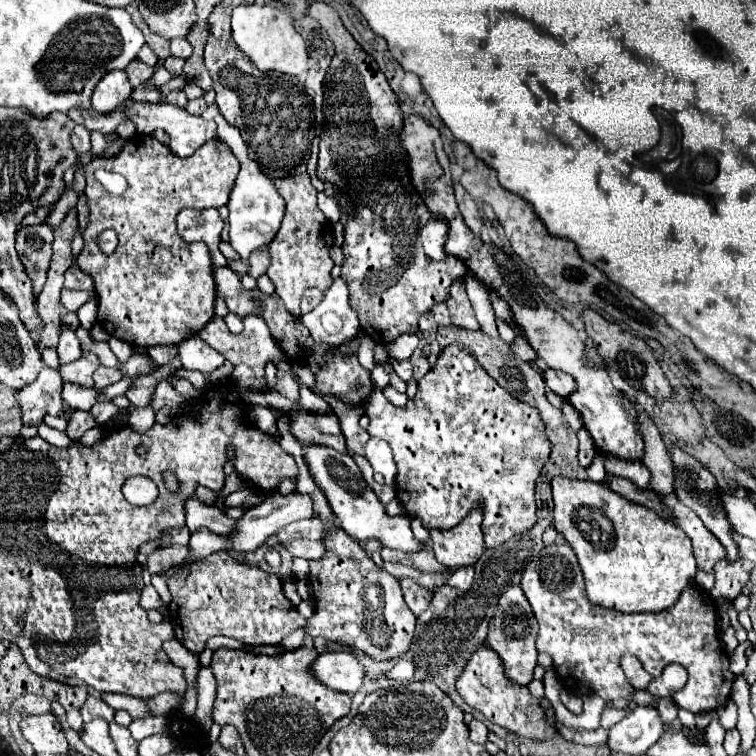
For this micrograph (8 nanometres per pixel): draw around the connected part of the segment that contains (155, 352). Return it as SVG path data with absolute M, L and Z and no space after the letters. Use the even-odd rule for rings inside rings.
M152 347L152 349L148 349L148 353L154 363L166 365L166 363L170 363L170 359L174 359L178 355L178 347L172 347L172 349L170 347Z

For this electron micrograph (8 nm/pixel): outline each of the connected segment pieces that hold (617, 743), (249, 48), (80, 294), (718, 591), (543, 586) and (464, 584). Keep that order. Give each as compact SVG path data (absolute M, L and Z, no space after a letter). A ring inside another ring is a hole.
M636 705L618 725L610 729L608 747L626 755L642 755L666 731L680 733L684 729L680 719L666 725L654 705Z
M256 3L236 7L232 13L232 37L260 71L278 71L294 77L308 71L306 43L302 35L294 29L292 19L276 7L258 7Z
M63 289L61 292L61 303L66 311L76 312L88 299L95 297L96 293L92 291L71 291Z
M720 559L714 565L714 575L716 575L716 585L710 591L710 595L724 595L728 599L736 599L750 579L750 573L742 569L742 559L736 561Z
M550 545L526 567L522 589L540 623L536 649L554 659L554 669L564 685L574 691L594 691L606 701L630 695L630 685L620 667L620 657L628 651L636 655L646 671L658 677L666 663L680 663L688 671L688 683L672 694L679 708L692 713L718 709L730 699L734 675L730 673L726 689L726 669L722 643L718 637L718 611L710 595L696 583L682 589L682 597L660 613L624 615L598 607L588 601L582 569L572 547Z
M460 567L454 571L454 575L450 575L448 585L460 589L460 591L468 591L474 579L474 567Z

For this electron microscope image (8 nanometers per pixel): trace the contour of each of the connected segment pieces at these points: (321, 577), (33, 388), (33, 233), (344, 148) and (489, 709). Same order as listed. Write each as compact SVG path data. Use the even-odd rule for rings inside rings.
M280 416L277 425L282 434L280 445L284 447L286 453L290 453L296 459L296 465L298 465L298 477L296 477L298 491L312 495L314 513L324 523L324 529L328 533L322 539L322 543L326 547L326 555L322 555L322 559L310 561L308 583L312 587L316 611L308 619L304 631L312 637L324 637L324 639L336 641L340 645L346 645L354 651L364 651L366 655L370 655L378 661L404 655L408 651L412 635L414 635L416 615L404 603L398 579L392 577L386 569L378 567L370 559L370 555L366 555L366 551L360 547L360 543L356 539L350 539L350 535L346 535L346 531L342 531L342 527L338 527L334 523L334 513L330 511L328 499L322 493L322 489L316 487L316 483L306 467L304 449L290 433L288 417Z
M44 367L34 383L20 391L18 403L22 407L24 425L42 425L46 415L62 415L62 377L60 369Z
M46 223L30 225L18 231L16 235L16 251L34 283L34 291L42 291L46 283L46 273L50 267L52 255L52 229Z
M314 1L312 17L328 31L336 47L336 55L324 77L324 131L320 137L318 177L334 183L334 187L342 187L352 195L350 199L354 199L356 205L356 213L350 215L344 225L344 263L340 277L350 289L350 305L360 313L362 327L374 331L372 337L380 345L388 345L404 333L416 333L420 315L434 303L442 303L450 297L450 285L466 273L466 265L462 265L458 257L446 253L444 243L448 239L448 223L422 203L422 197L418 197L418 191L410 181L406 149L398 137L404 119L384 73L380 73L376 61L346 31L338 13L330 5Z
M486 645L478 647L478 651L468 659L462 675L458 675L456 679L456 689L470 707L480 711L492 723L502 725L510 733L518 733L528 739L550 739L556 735L554 719L548 719L546 709L540 705L540 699L532 697L530 691L522 685L510 683L502 671L498 653L490 651L490 647Z

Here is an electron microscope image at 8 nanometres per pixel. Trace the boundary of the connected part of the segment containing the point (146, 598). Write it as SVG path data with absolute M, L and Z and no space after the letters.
M146 585L142 589L142 595L140 595L140 605L144 605L144 609L156 609L156 611L164 611L166 605L164 601L160 599L160 595L156 593L156 589L152 585Z

